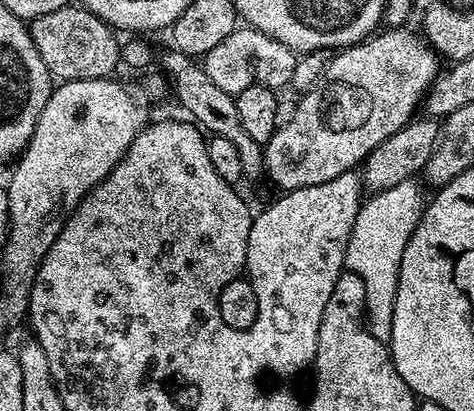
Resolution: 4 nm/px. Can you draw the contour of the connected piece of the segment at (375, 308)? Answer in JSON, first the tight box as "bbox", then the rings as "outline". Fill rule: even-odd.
{"bbox":[344,178,426,343],"outline":[[[411,178],[402,181],[402,185],[390,185],[390,189],[369,194],[361,202],[344,258],[345,268],[358,273],[362,277],[362,285],[366,285],[364,313],[368,332],[383,343],[388,343],[392,337],[394,297],[398,293],[402,253],[426,206],[426,194],[416,182],[415,178]]]}

